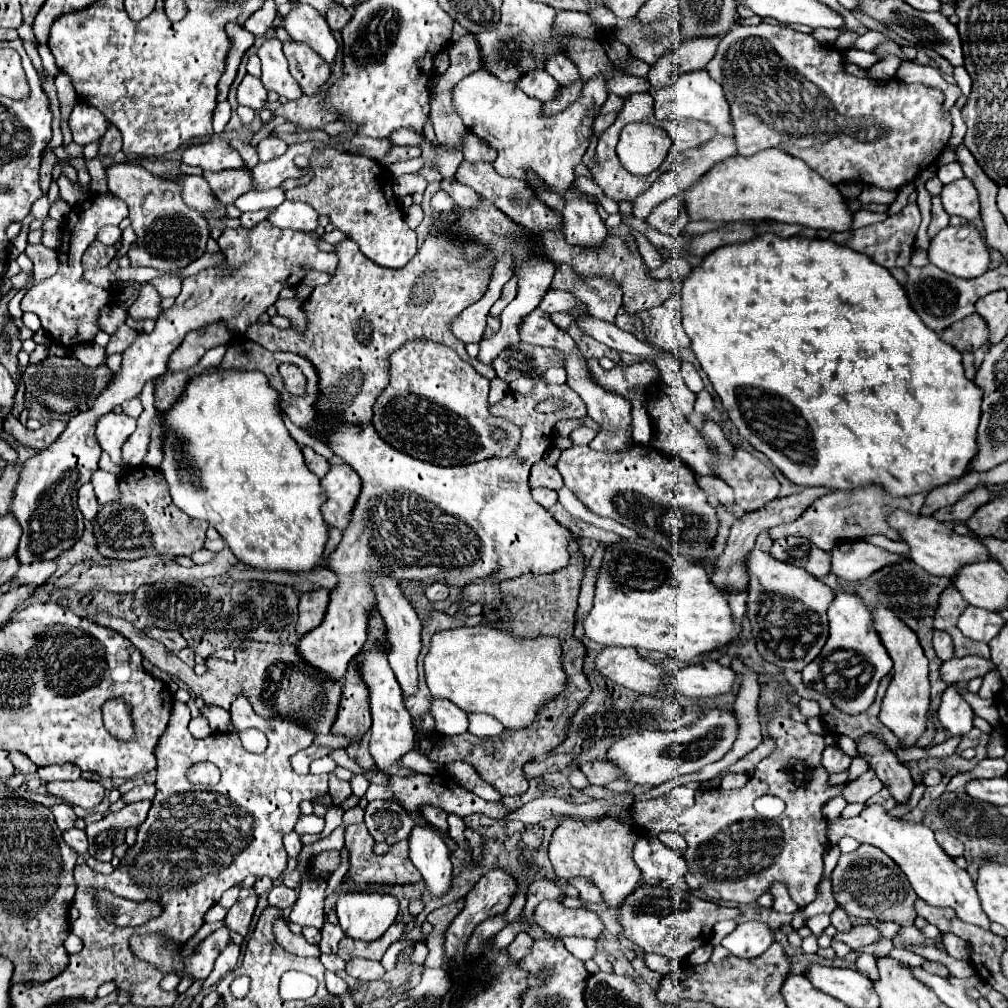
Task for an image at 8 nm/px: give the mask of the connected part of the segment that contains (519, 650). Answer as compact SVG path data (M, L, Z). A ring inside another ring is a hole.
M487 624L435 634L425 656L425 678L433 698L451 700L465 712L491 714L507 730L531 726L537 712L567 688L557 638L519 638Z

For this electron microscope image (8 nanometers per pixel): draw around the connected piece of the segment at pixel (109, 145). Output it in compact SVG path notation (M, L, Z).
M109 124L107 132L105 132L105 136L103 136L103 142L101 142L101 150L99 150L99 154L101 154L101 156L115 156L115 154L121 150L121 146L123 146L121 132L119 132L113 124Z

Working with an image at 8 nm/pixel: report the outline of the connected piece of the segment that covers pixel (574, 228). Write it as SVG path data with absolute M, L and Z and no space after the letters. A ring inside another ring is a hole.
M575 182L571 184L571 190L575 190L577 196L567 200L565 208L563 208L565 238L569 240L569 244L575 244L575 246L603 246L607 228L605 228L605 222L601 220L601 216L597 214L595 202L587 200L577 190Z

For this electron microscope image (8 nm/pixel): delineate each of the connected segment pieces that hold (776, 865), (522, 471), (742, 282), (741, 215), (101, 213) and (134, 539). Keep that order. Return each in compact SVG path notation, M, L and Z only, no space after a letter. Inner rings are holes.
M779 714L775 718L769 718L767 736L773 738L775 750L757 764L755 774L751 774L743 790L733 790L733 792L721 792L719 788L697 790L695 806L691 808L679 806L669 796L659 796L655 800L635 802L631 808L633 810L631 816L633 816L633 822L651 836L657 836L663 830L675 830L683 834L683 838L687 840L687 852L683 856L689 866L689 872L685 874L685 882L691 890L703 890L713 900L731 900L737 904L751 904L761 894L765 894L771 884L785 882L789 896L799 904L799 908L805 908L817 896L815 888L823 874L823 854L829 844L825 836L825 818L821 818L821 806L833 796L845 796L847 802L865 804L873 794L877 794L883 788L883 782L877 778L873 770L867 770L863 776L859 776L857 780L845 786L827 786L829 774L821 766L821 752L825 750L825 738L821 734L813 734L807 728L807 724L795 722L793 718L785 718ZM765 794L779 796L785 802L785 810L779 818L767 820L767 818L761 818L753 810L755 798L765 796Z
M541 374L535 380L537 384L533 388L533 394L523 396L516 392L515 396L513 393L508 393L503 400L489 407L493 416L508 419L519 428L523 428L519 450L509 458L489 458L467 466L443 468L415 460L407 454L401 454L399 450L393 450L389 444L377 438L377 432L373 430L371 424L365 428L339 424L335 430L331 430L325 436L329 448L361 476L363 490L353 510L351 526L347 526L341 544L329 558L331 570L337 574L337 578L341 578L341 586L337 586L337 594L331 594L325 622L317 626L317 630L305 634L305 638L301 638L297 646L297 654L307 666L315 668L331 682L337 682L345 676L351 658L367 642L365 614L369 614L369 606L377 604L369 584L369 574L393 574L399 580L423 580L423 582L433 582L443 578L451 586L461 588L477 580L483 580L487 576L493 576L493 582L501 582L509 578L519 578L523 574L549 574L569 564L567 548L577 536L569 528L559 524L549 510L545 510L531 498L529 470L535 462L539 462L549 452L553 444L551 436L555 438L553 434L555 422L563 418L585 418L587 408L579 398L579 394L575 394L567 384L561 386L547 384ZM549 396L561 398L567 404L567 408L555 414L535 412L537 402L547 400Z
M761 234L747 244L723 246L705 256L703 264L693 268L681 282L679 296L683 304L683 328L691 338L691 350L719 394L731 422L737 426L739 434L747 438L753 448L763 452L793 484L807 488L823 486L831 492L879 486L889 496L913 496L927 494L933 488L951 484L967 474L969 464L979 452L977 426L983 392L973 380L965 378L961 352L943 342L921 322L921 318L917 318L917 314L913 314L905 290L901 290L889 270L877 266L863 254L829 240L809 240L801 236L781 240L775 234Z
M775 148L761 150L749 158L733 156L719 162L697 184L687 188L685 206L691 220L711 222L775 220L829 232L851 232L853 222L853 212L837 186L825 182L803 160Z
M99 194L91 196L79 206L71 210L65 222L65 234L61 240L61 246L57 250L59 254L59 270L55 276L35 284L21 300L21 310L23 312L35 312L41 318L43 328L53 336L55 342L63 344L65 348L71 348L79 342L91 342L93 336L97 334L97 314L103 306L115 302L109 290L95 288L91 282L87 282L83 276L81 268L81 254L87 250L87 246L95 240L95 232L101 226L107 224L121 223L127 216L127 204L117 198L115 194Z
M135 466L119 478L119 498L101 506L93 534L97 550L105 558L137 560L143 556L191 556L203 548L207 526L179 510L169 494L169 486L157 468Z

